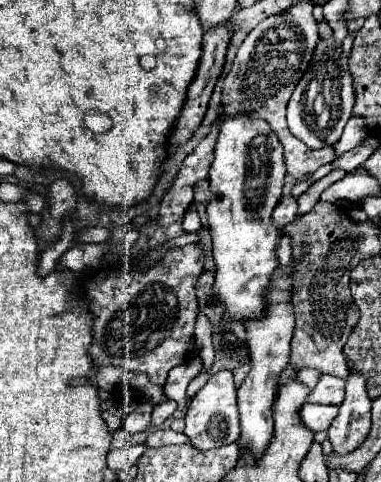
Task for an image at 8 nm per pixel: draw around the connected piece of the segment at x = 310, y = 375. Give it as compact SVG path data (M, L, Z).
M301 369L301 371L297 371L297 377L307 385L307 387L315 387L317 385L317 381L319 381L319 377L321 377L321 371L317 371L317 369Z

